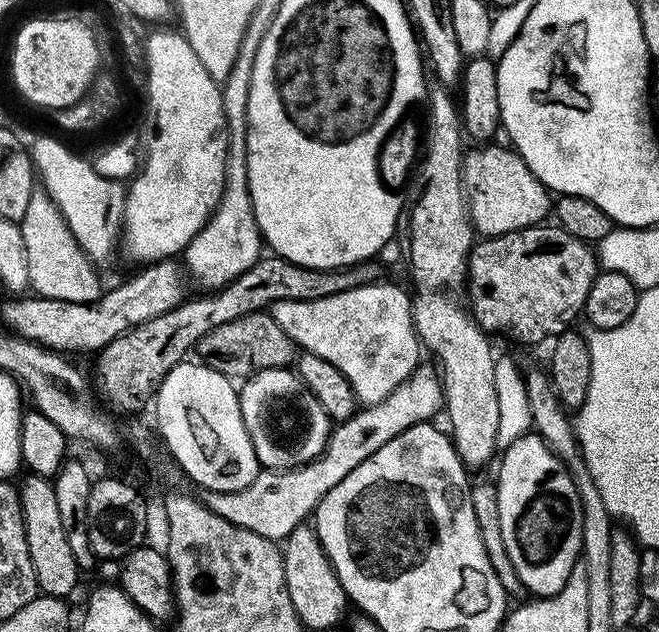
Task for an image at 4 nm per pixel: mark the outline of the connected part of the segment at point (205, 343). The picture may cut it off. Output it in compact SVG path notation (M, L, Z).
M271 311L251 312L234 322L226 322L200 339L199 359L208 367L229 378L247 378L256 372L271 368L289 367L297 359L298 346L274 322Z

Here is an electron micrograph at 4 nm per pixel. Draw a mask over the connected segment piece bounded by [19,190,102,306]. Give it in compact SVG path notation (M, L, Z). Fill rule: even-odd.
M38 190L30 198L24 219L19 221L22 242L26 246L26 266L31 291L57 302L94 304L102 295L93 261L76 244L74 234L66 226L64 216L47 192Z

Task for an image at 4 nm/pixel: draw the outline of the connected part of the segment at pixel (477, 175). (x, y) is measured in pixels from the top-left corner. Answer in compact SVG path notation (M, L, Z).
M488 142L483 146L469 147L464 154L464 195L468 202L468 219L473 229L481 237L501 236L507 232L516 232L519 228L534 228L549 219L554 208L554 200L549 189L537 178L530 166L511 147L499 148L496 142Z

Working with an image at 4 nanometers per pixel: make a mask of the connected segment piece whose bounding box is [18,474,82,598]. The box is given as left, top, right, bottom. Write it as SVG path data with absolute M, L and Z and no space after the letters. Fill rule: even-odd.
M25 475L24 481L19 481L20 505L24 511L24 525L26 526L26 546L30 550L30 562L34 566L37 589L45 596L68 598L76 588L82 576L82 569L74 562L74 553L66 543L66 533L62 527L62 517L58 514L58 501L54 499L54 486L47 476Z

